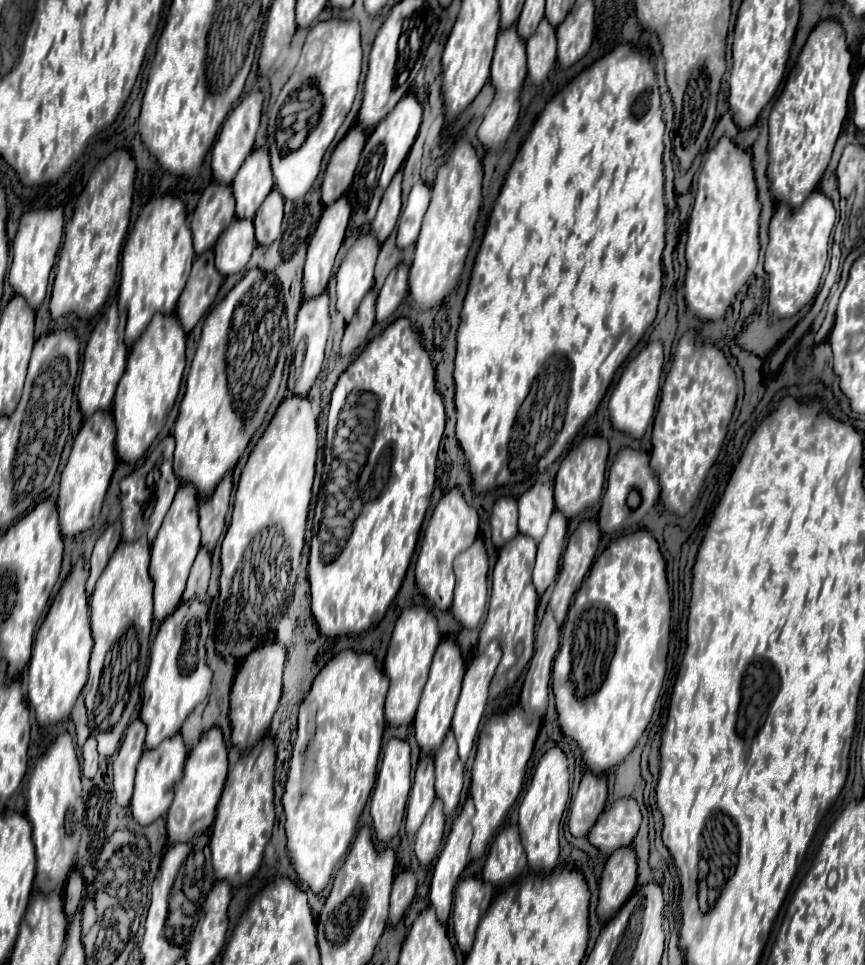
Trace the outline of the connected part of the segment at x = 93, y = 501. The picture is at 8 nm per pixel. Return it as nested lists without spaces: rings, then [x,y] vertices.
[[[96,412],[96,416],[90,416],[84,420],[68,464],[62,472],[62,482],[60,482],[60,494],[58,494],[58,514],[60,514],[60,528],[66,538],[72,538],[88,528],[92,528],[102,510],[102,502],[106,496],[106,490],[110,486],[110,478],[116,468],[116,452],[114,452],[114,420],[110,412]]]

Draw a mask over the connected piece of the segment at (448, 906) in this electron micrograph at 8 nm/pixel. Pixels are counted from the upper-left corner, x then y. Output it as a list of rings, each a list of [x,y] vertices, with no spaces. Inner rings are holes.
[[[468,798],[464,808],[462,808],[462,812],[460,812],[460,816],[454,818],[454,824],[452,824],[452,830],[448,834],[448,840],[446,840],[446,844],[444,844],[444,848],[442,848],[436,864],[434,864],[434,878],[432,878],[432,886],[430,886],[430,902],[432,902],[432,906],[436,910],[436,916],[438,916],[438,920],[442,924],[448,922],[448,916],[452,912],[454,888],[456,888],[456,884],[460,880],[460,874],[464,872],[466,864],[470,862],[468,848],[470,848],[470,840],[472,840],[472,824],[470,824],[472,816],[474,816],[474,804]]]

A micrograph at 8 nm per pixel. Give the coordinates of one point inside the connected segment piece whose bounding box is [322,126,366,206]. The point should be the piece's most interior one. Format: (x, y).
(340, 172)

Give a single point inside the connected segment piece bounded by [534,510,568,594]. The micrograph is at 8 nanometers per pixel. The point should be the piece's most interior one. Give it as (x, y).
(550, 549)

